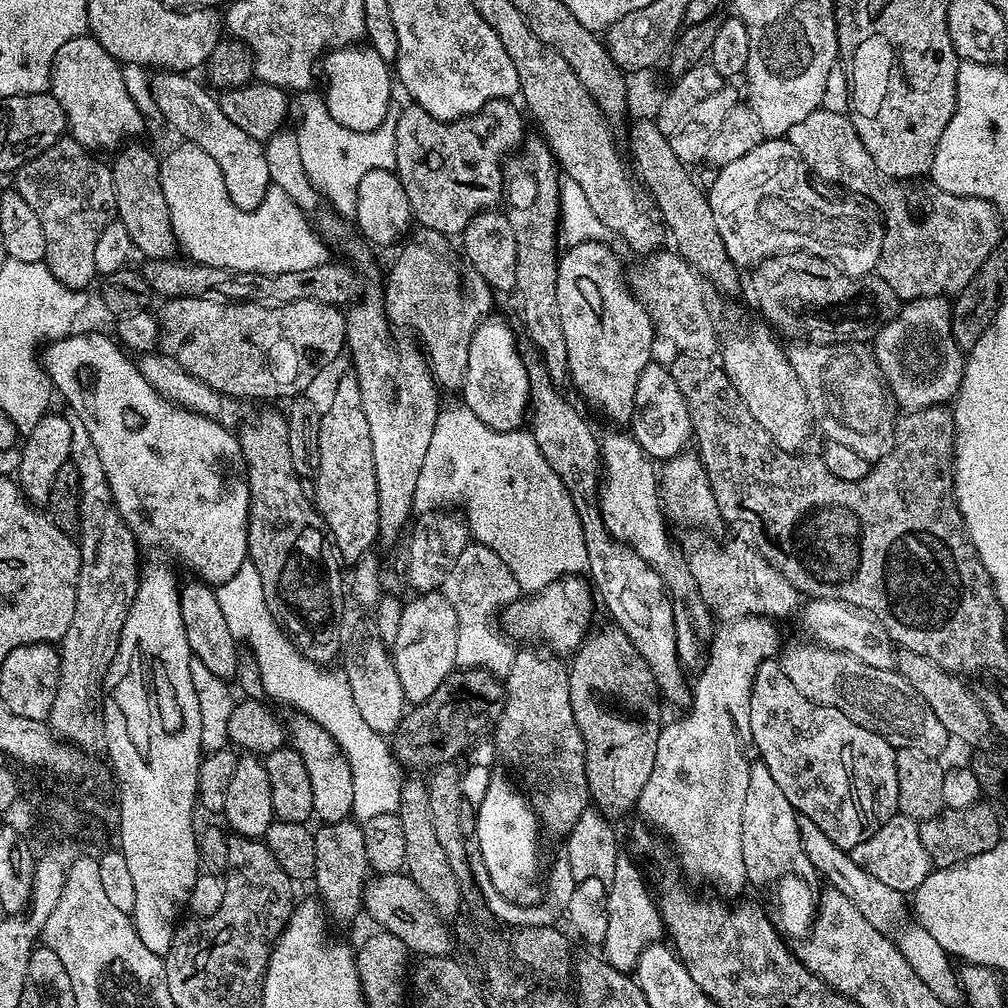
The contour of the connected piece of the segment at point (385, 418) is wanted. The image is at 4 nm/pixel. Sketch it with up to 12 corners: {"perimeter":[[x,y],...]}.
{"perimeter":[[380,298],[344,339],[370,422],[379,543],[405,535],[442,392]]}

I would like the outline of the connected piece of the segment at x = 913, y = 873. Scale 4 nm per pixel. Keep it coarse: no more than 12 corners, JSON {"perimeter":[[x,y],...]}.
{"perimeter":[[891,816],[850,853],[903,894],[934,868],[919,823]]}

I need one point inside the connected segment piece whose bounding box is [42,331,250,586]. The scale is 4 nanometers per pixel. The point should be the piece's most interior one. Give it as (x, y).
(178, 479)

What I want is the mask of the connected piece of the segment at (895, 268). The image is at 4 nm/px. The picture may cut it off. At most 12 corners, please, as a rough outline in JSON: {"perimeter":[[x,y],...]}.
{"perimeter":[[845,114],[786,138],[817,181],[879,209],[902,302],[955,297],[1002,238],[982,198],[937,191],[915,220]]}

